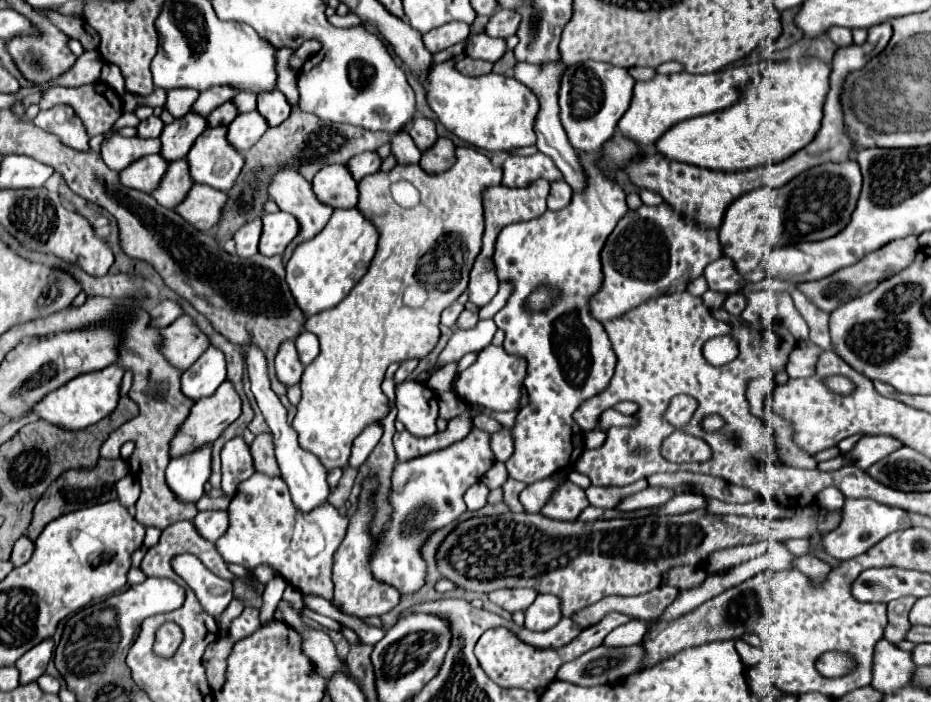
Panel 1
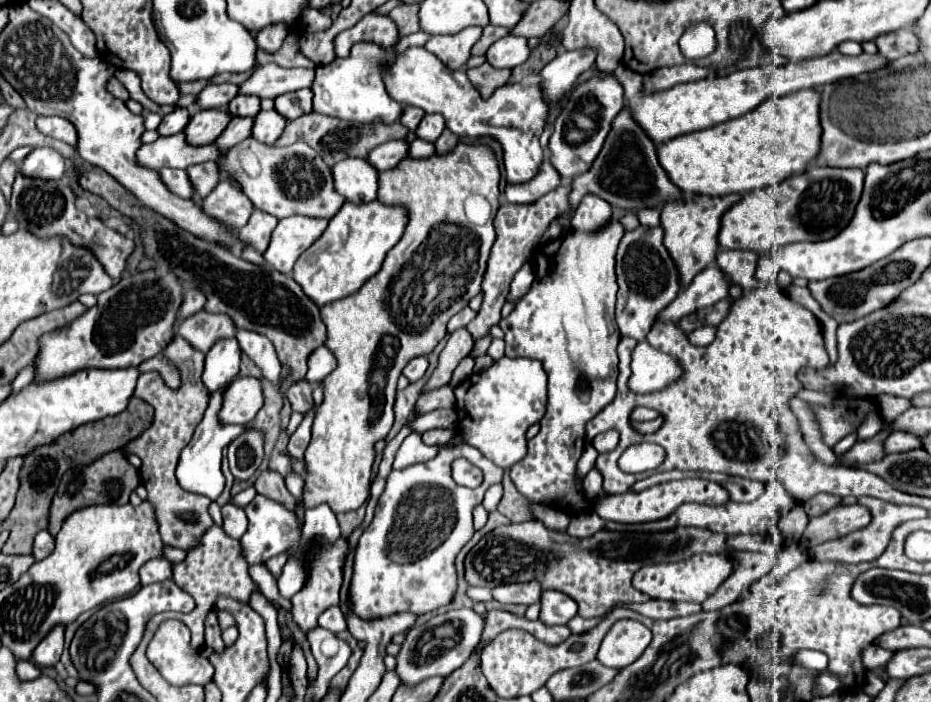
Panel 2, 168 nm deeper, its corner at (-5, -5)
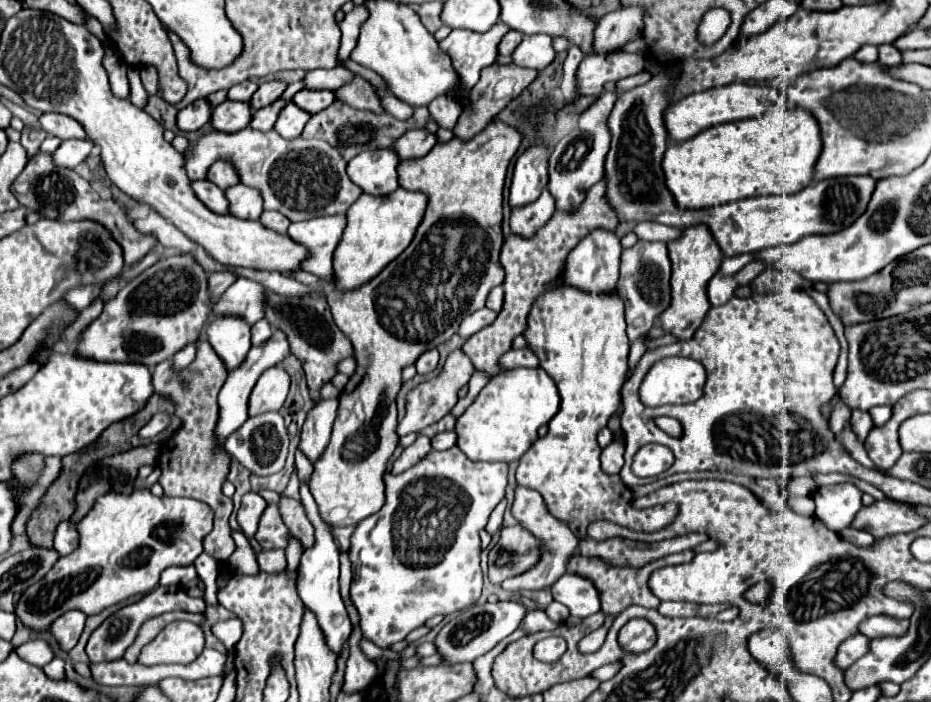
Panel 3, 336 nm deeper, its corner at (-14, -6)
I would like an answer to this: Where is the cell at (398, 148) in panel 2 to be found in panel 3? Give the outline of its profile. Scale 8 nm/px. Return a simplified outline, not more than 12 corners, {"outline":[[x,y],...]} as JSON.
{"outline":[[426,129],[406,131],[394,149],[400,159],[424,157],[436,135]]}

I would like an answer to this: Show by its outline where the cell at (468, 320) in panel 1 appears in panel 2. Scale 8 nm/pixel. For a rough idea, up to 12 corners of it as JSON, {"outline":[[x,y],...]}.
{"outline":[[467,328],[455,330],[425,388],[447,384],[473,348]]}

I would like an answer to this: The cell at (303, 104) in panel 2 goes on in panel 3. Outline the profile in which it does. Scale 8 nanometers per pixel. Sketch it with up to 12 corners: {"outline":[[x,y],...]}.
{"outline":[[306,91],[294,103],[312,115],[336,101],[334,91]]}

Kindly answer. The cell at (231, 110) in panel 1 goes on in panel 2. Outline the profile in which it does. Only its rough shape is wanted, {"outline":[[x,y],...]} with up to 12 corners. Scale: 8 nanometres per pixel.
{"outline":[[237,96],[229,114],[253,118],[259,112],[257,96]]}

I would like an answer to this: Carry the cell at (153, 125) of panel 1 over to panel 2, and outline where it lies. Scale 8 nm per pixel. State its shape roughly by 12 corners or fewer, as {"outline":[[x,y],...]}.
{"outline":[[185,108],[163,116],[159,136],[177,134],[187,126]]}

